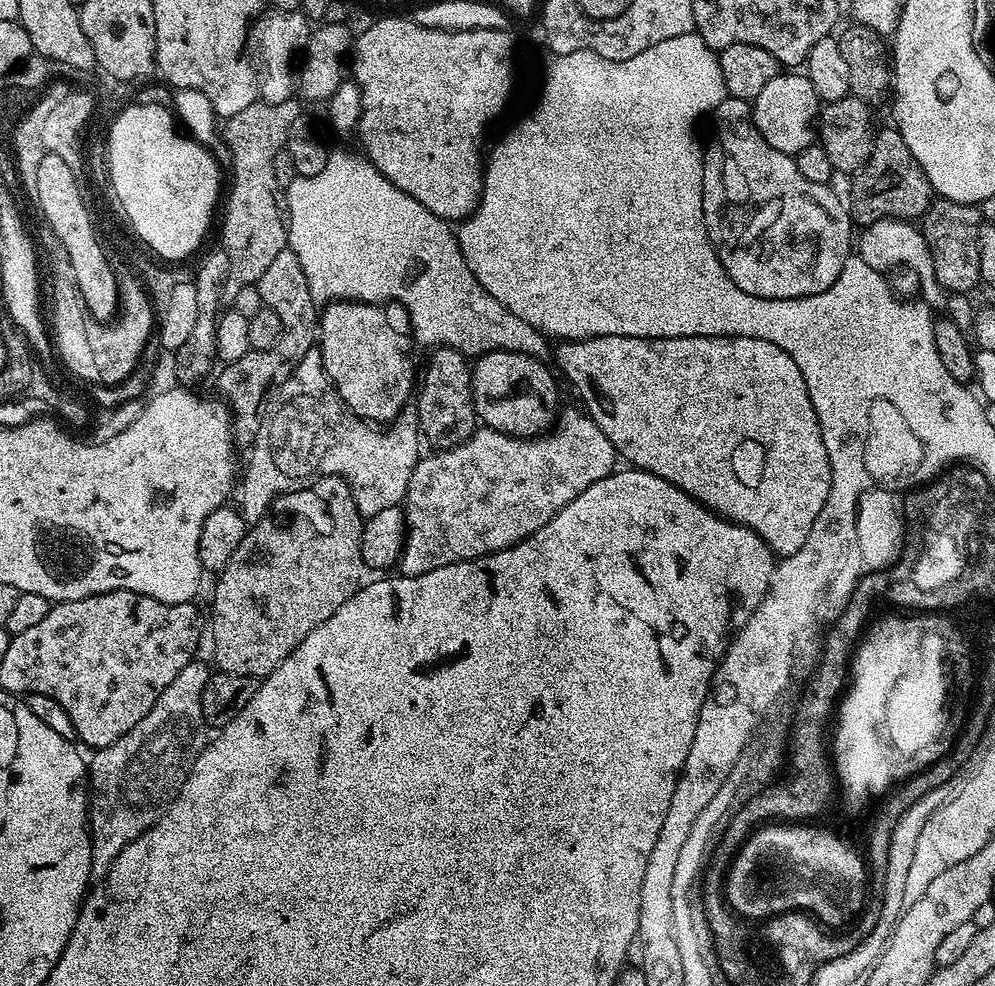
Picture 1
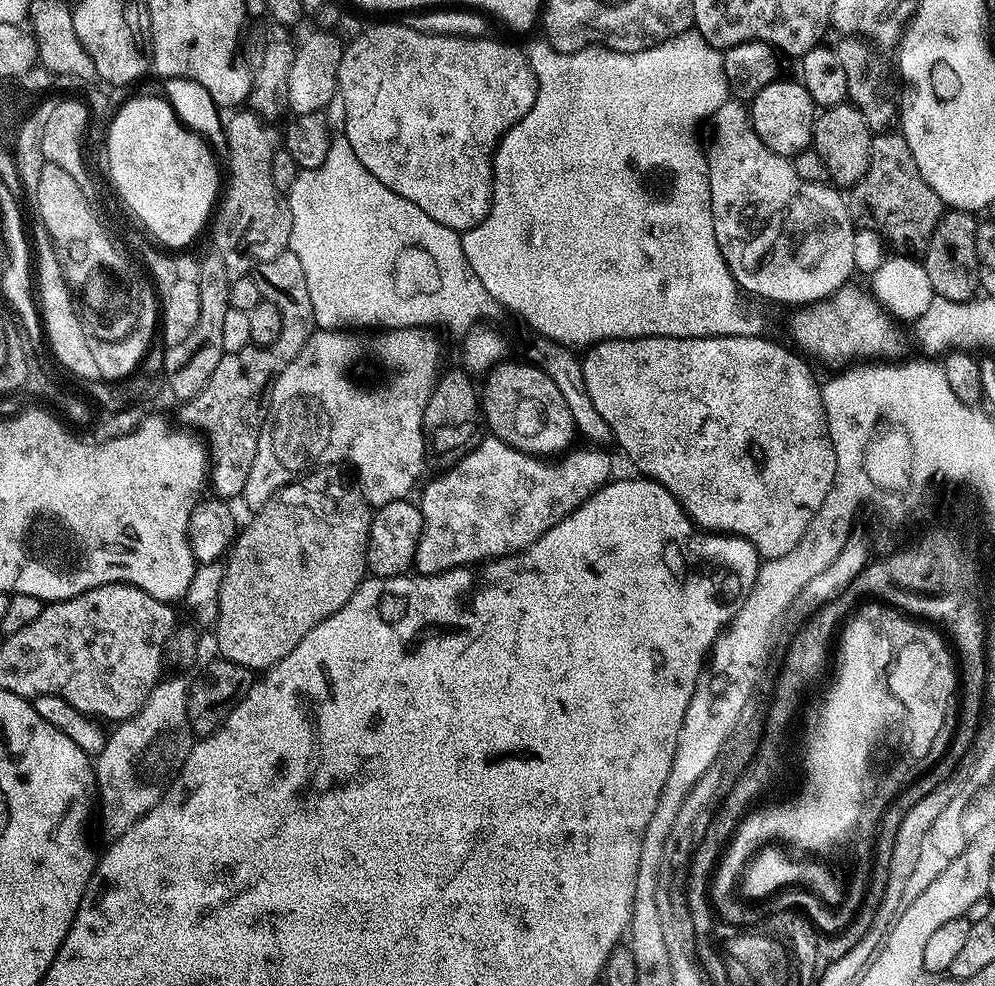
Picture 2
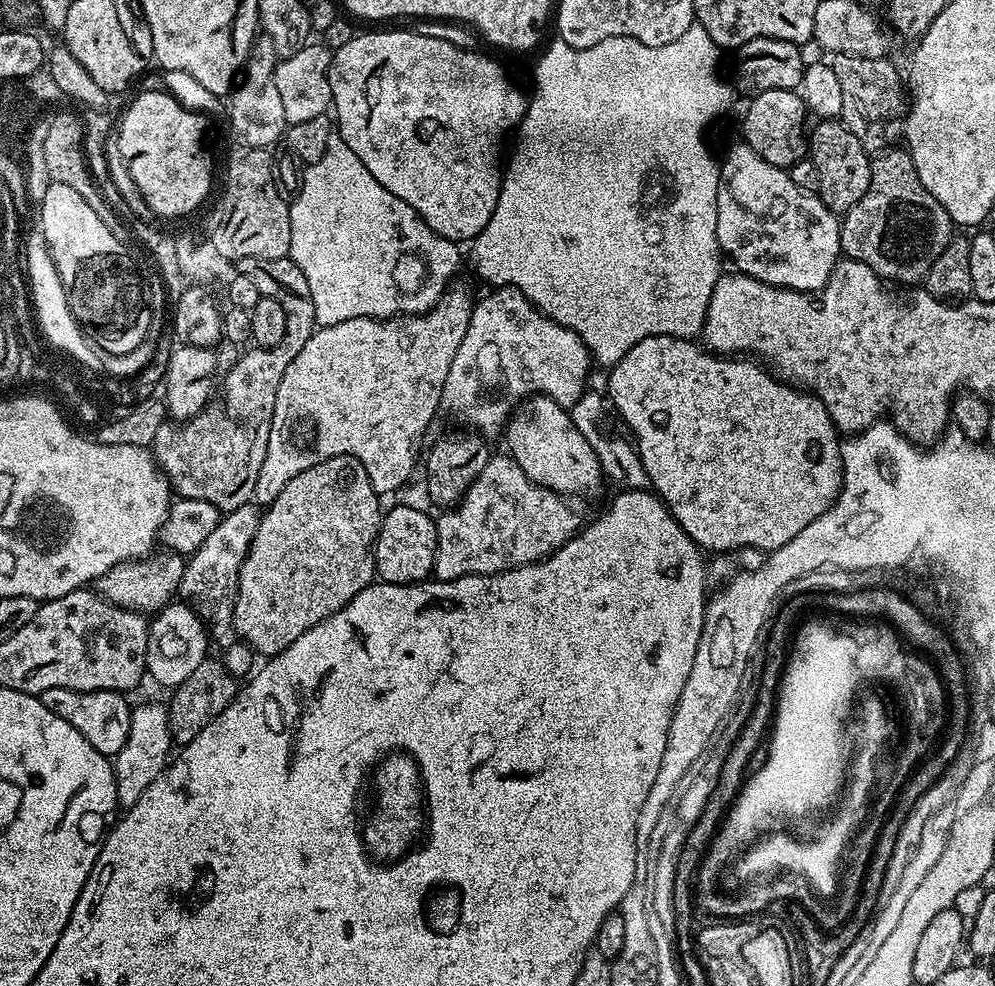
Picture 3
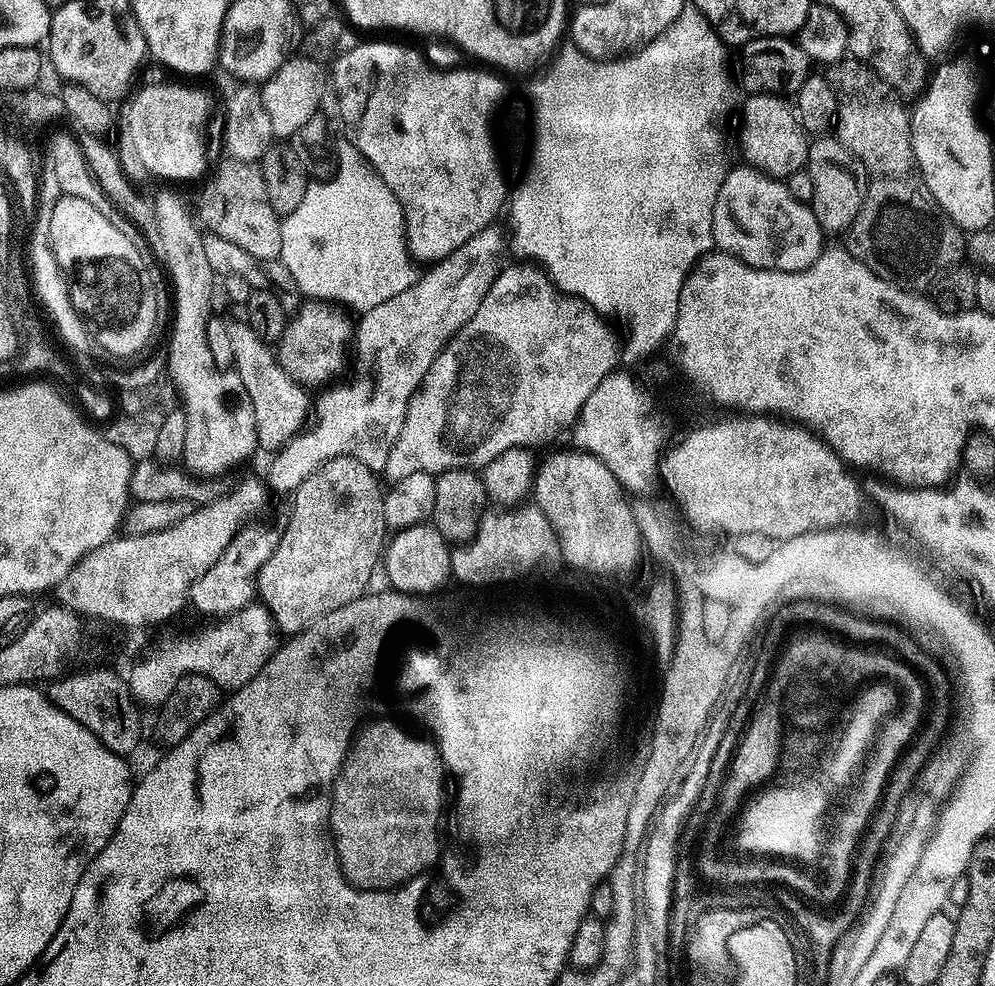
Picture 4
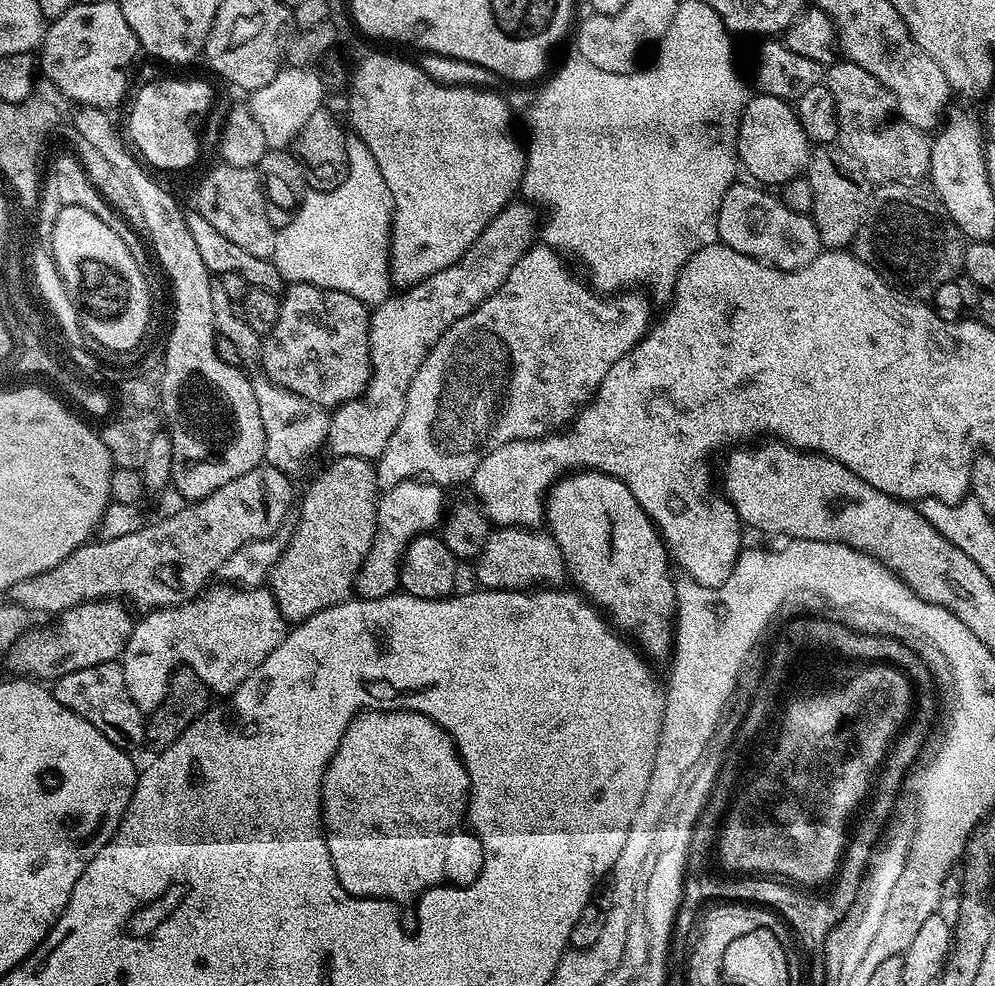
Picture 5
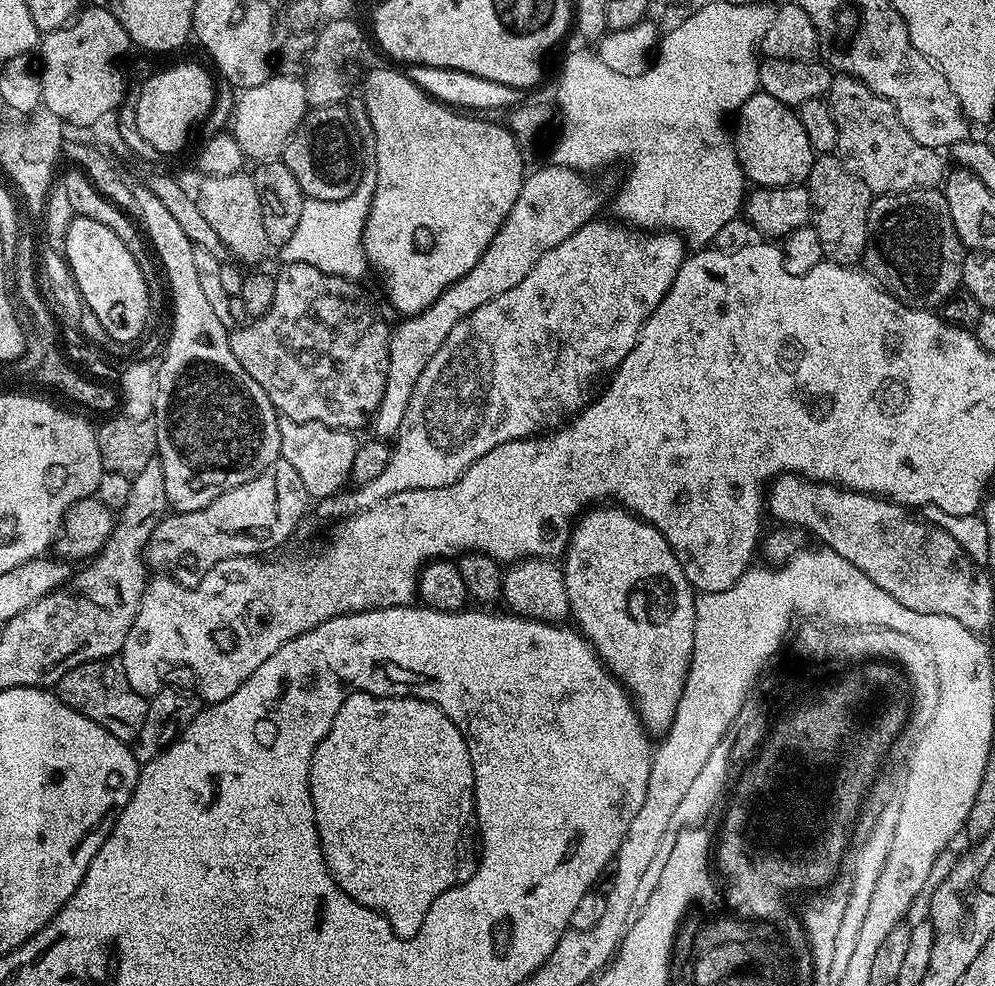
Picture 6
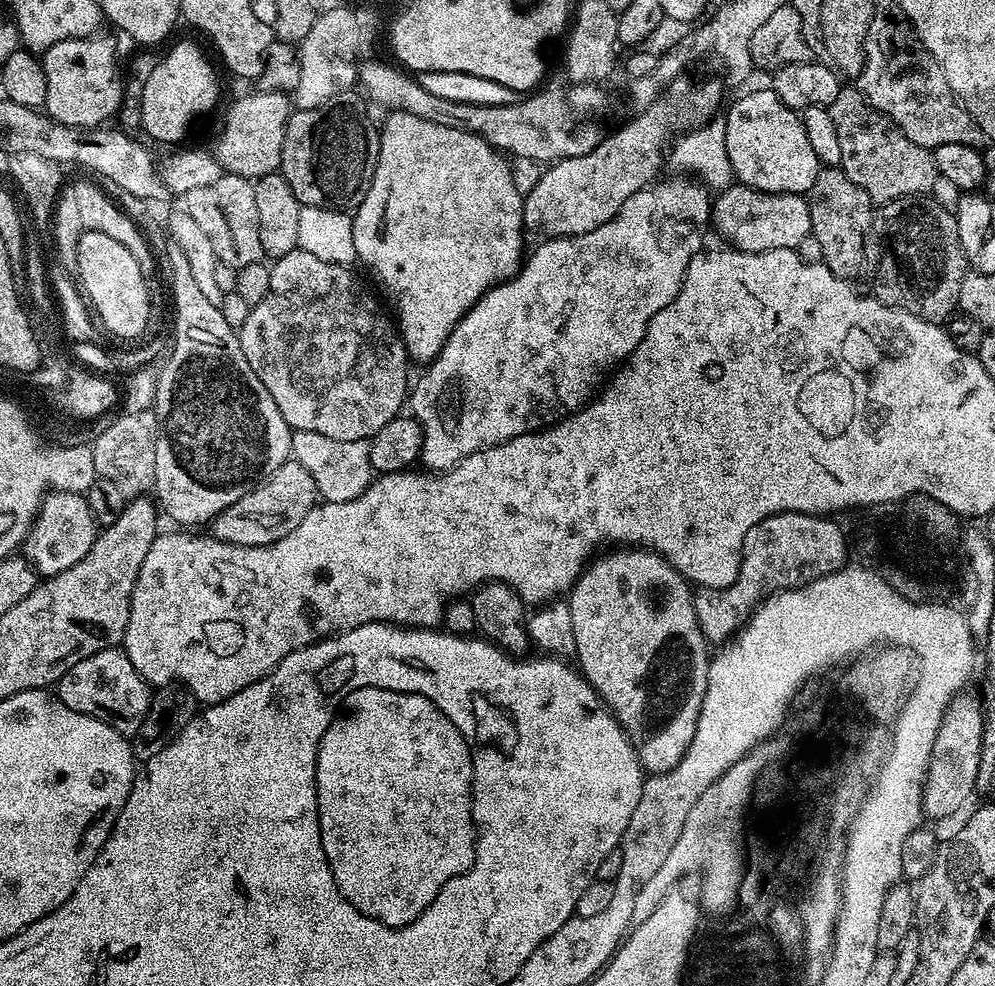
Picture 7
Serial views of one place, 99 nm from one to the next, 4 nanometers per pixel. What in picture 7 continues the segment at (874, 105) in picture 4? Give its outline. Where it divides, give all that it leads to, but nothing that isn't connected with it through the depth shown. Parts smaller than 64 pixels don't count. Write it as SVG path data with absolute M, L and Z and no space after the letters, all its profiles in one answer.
M842 86L838 98L827 107L830 118L838 130L838 146L842 149L839 167L854 182L862 186L877 205L907 196L931 193L938 184L936 163L931 151L918 142L910 142L906 134L886 114L882 114L854 86Z

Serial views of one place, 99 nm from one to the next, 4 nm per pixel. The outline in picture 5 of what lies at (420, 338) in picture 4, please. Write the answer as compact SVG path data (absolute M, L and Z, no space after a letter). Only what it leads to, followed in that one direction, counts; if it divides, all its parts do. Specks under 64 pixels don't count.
M523 203L506 205L489 222L486 230L482 230L470 250L458 258L458 262L446 266L446 270L438 270L438 274L428 276L421 284L389 296L371 309L372 377L359 400L341 404L331 413L326 448L332 451L333 457L353 456L375 461L382 450L386 450L390 434L394 434L398 422L402 422L410 382L414 382L414 374L418 374L430 350L444 337L446 330L454 326L454 322L466 318L466 314L500 291L510 270L533 247L535 240L532 239L538 236L537 209L531 203Z

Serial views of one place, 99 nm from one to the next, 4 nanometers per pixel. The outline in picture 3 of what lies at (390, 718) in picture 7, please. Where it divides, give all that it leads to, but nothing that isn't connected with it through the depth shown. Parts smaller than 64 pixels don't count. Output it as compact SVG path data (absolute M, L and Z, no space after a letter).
M394 752L384 757L374 769L374 780L376 776L376 792L380 795L380 813L372 820L372 828L365 827L362 835L364 837L364 847L377 861L395 862L401 856L407 856L413 847L412 835L416 832L416 827L422 824L422 809L425 807L424 785L420 783L420 771L416 761L407 752Z

